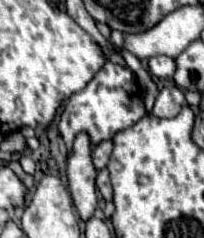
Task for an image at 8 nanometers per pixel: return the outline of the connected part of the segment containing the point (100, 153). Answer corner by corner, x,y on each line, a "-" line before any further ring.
103,140
101,144
95,146
95,152
93,152
93,164
95,168
105,168
109,158
111,158
111,152
113,152
113,142
111,140

